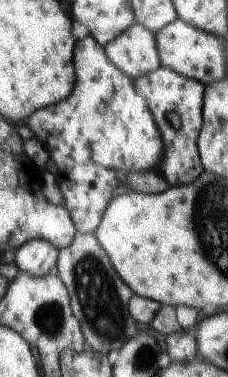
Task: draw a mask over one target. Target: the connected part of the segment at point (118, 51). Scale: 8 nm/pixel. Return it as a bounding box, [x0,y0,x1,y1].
[103,24,161,80]

